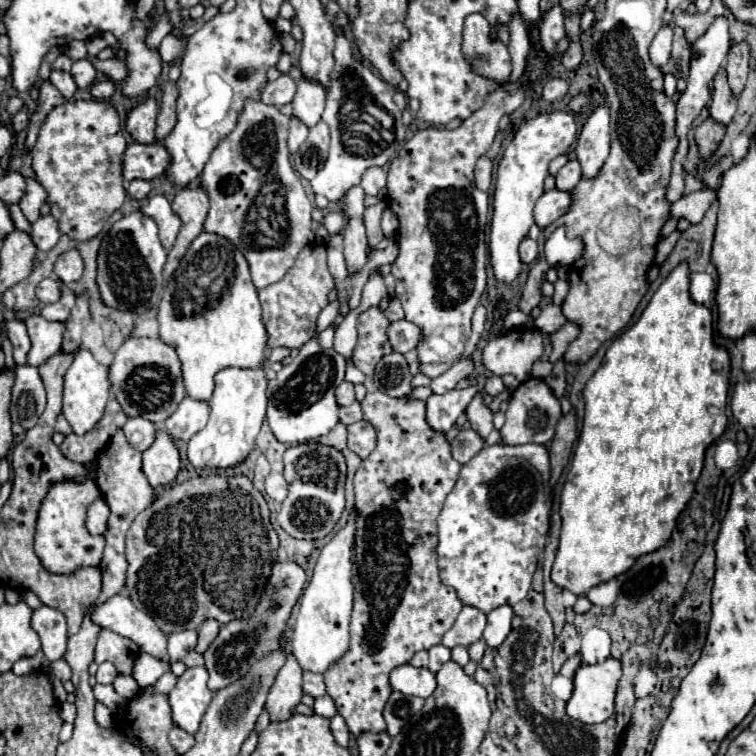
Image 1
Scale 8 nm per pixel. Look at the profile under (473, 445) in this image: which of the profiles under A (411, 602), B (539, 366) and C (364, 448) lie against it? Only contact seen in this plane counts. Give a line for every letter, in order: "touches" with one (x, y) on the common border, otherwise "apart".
A: touches (453, 457)
B: apart
C: apart

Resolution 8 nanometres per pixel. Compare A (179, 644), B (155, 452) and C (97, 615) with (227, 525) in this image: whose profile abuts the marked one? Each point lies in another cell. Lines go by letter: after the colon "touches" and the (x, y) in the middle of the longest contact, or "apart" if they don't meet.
A: touches (181, 631)
B: touches (167, 486)
C: touches (146, 613)

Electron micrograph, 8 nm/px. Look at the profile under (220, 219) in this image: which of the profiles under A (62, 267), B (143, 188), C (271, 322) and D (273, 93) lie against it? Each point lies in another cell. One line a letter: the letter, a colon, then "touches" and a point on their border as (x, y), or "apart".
A: apart
B: apart
C: touches (289, 267)
D: touches (269, 103)

